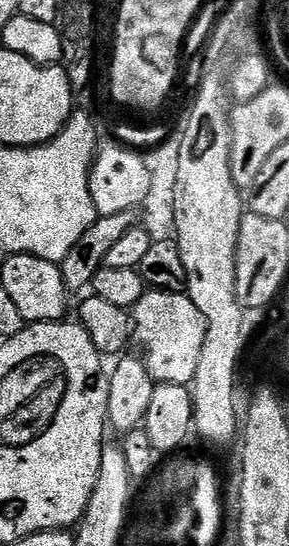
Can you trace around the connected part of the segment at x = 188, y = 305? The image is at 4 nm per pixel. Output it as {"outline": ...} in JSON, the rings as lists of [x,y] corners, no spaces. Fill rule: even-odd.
{"outline":[[[147,289],[133,309],[133,339],[143,346],[142,358],[156,384],[187,385],[197,373],[201,345],[205,345],[205,317],[201,317],[201,309],[193,305],[186,293],[178,295]]]}

